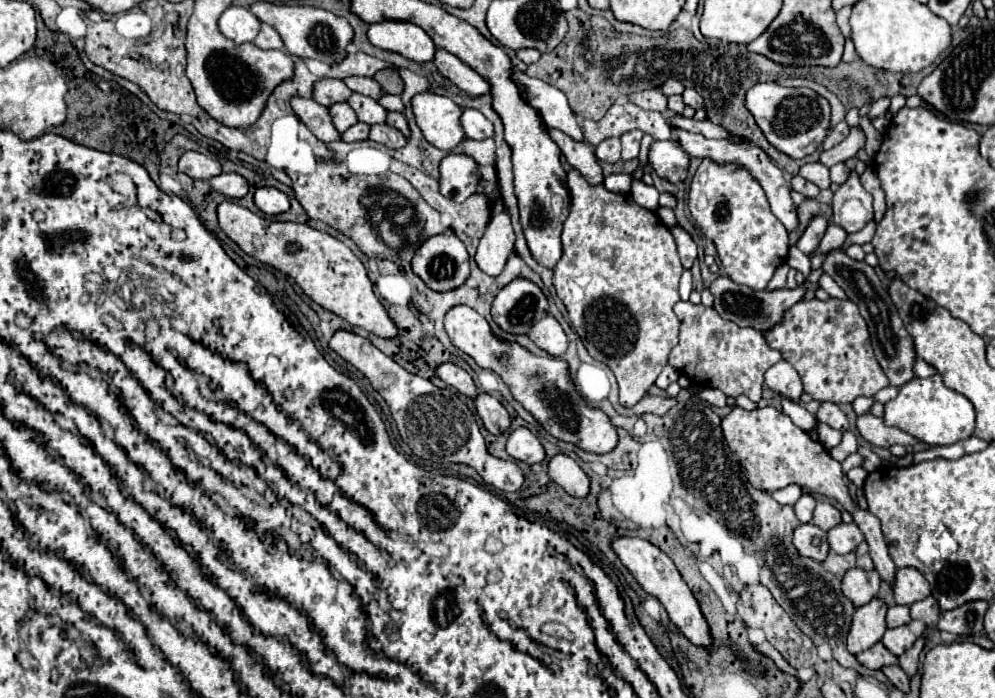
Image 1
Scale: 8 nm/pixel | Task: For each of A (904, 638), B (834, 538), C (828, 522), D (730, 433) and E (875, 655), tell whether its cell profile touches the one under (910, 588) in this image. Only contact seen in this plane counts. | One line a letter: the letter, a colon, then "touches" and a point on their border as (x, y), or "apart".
A: apart
B: apart
C: apart
D: touches (894, 576)
E: apart

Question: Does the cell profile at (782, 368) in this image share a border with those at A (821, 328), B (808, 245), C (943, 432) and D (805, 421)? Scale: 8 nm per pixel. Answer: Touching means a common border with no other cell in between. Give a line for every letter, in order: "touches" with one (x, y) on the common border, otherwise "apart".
A: touches (795, 370)
B: apart
C: apart
D: touches (790, 399)

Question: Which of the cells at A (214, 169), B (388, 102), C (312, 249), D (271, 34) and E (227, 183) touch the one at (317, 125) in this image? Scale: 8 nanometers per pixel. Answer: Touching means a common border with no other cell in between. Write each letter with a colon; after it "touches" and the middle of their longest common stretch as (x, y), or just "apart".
A: apart
B: apart
C: apart
D: apart
E: apart

